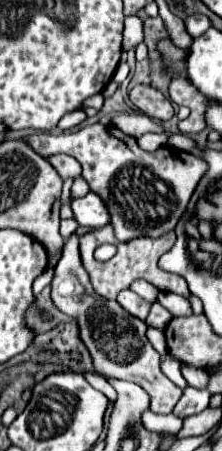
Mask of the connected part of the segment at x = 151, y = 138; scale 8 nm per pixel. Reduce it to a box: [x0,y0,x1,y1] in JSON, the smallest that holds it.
[138,133,168,153]

